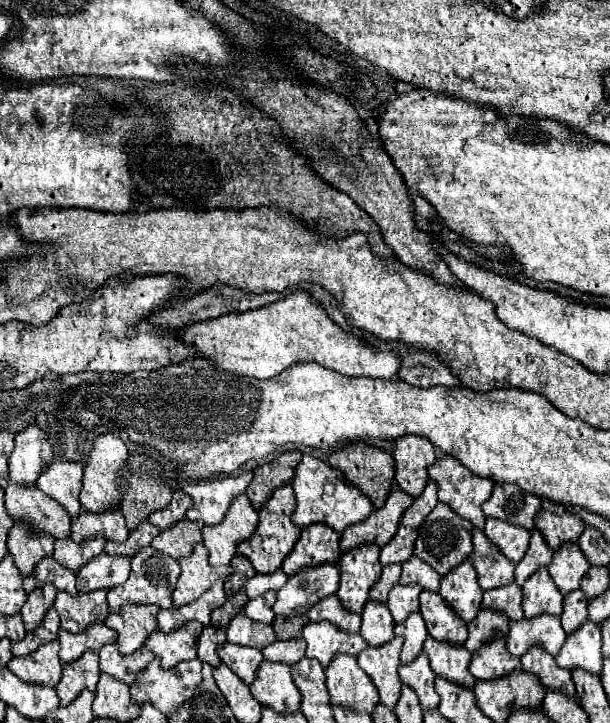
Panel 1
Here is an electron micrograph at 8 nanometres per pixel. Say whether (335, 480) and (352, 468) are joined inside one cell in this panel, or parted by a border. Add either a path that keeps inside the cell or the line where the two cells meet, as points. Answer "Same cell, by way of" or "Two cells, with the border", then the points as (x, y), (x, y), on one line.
Two cells, with the border (328, 462), (331, 467), (342, 471), (347, 481), (355, 485), (361, 493), (364, 493), (373, 502), (375, 509)

